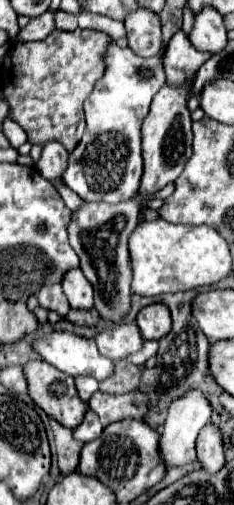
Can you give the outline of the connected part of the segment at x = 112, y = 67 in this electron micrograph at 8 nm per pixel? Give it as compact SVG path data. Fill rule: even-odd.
M116 43L108 47L106 53L106 73L96 83L92 95L84 103L86 113L86 133L70 153L68 169L62 181L78 193L84 201L106 201L118 203L134 197L140 189L142 179L142 137L140 127L148 115L152 97L164 85L166 75L160 57L140 57L132 49L120 49ZM138 67L150 67L154 77L140 79Z

